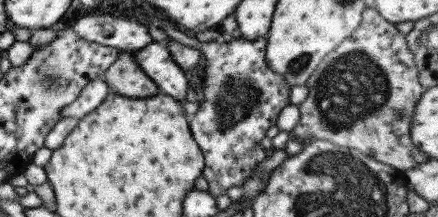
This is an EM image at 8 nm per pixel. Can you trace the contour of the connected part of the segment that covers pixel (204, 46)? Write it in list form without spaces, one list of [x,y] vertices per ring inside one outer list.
[[[166,21],[156,24],[168,38],[199,50],[204,58],[203,100],[198,102],[199,110],[189,120],[189,128],[203,154],[202,176],[208,184],[206,191],[215,197],[223,195],[231,186],[242,186],[251,169],[265,158],[260,140],[267,128],[276,123],[279,111],[288,105],[290,86],[280,74],[267,66],[266,37],[244,39],[240,36],[233,37],[229,42],[220,39],[199,42],[192,34],[184,35]]]

